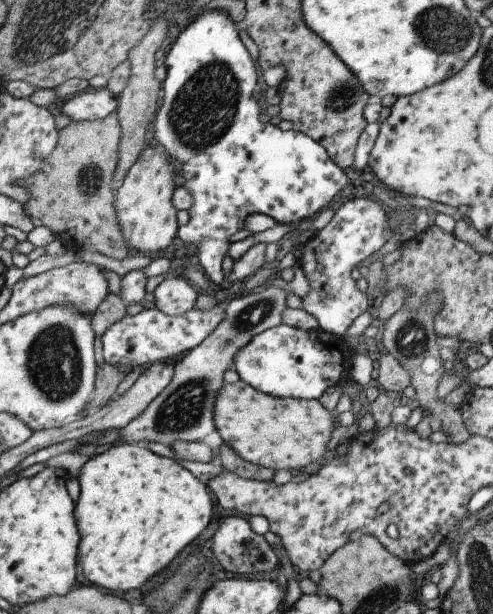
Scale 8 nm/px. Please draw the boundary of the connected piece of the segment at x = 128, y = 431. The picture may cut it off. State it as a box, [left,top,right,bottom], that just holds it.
[120,285,285,447]

